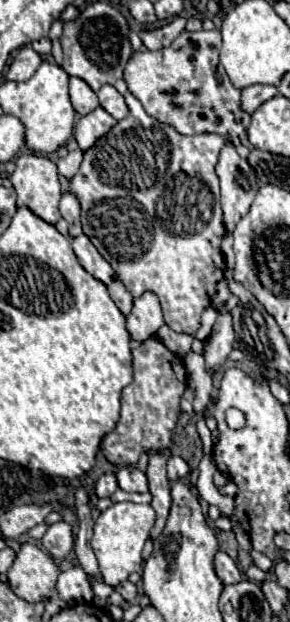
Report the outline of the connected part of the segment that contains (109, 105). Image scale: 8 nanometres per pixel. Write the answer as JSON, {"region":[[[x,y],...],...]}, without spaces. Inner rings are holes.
{"region":[[[105,84],[99,92],[97,92],[97,98],[99,98],[99,104],[115,118],[115,120],[123,120],[127,116],[127,104],[125,104],[125,98],[111,86],[111,84]]]}

